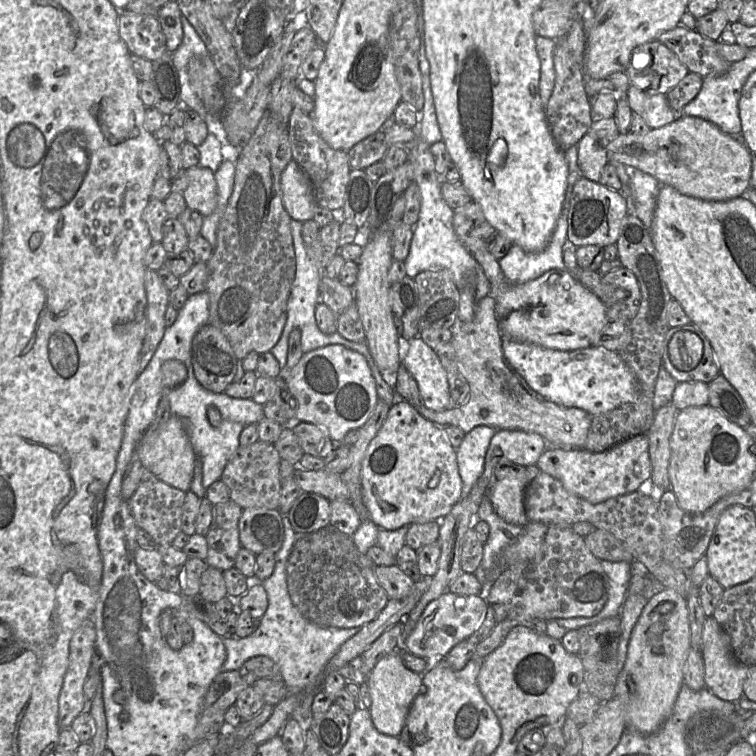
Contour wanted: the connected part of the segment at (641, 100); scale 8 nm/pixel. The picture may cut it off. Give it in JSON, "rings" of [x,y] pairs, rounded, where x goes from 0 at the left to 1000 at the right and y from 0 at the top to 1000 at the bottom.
{"rings":[[[833,112],[829,134],[835,146],[843,148],[860,169],[880,167],[896,156],[897,148],[888,143],[880,124],[857,124]]]}

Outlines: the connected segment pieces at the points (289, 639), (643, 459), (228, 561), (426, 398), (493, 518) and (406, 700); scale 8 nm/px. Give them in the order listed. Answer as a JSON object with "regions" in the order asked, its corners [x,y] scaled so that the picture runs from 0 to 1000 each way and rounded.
{"regions":[[[[373,680],[376,714],[364,733],[360,759],[347,770],[354,788],[354,802],[344,817],[339,833],[323,844],[294,844],[299,857],[295,886],[317,886],[324,874],[336,868],[353,868],[360,872],[372,889],[381,917],[398,917],[399,948],[414,948],[411,934],[419,913],[426,910],[427,885],[448,856],[470,840],[476,829],[426,829],[405,819],[392,803],[381,783],[378,746],[393,713],[380,680]]],[[[852,574],[835,578],[798,598],[780,598],[772,593],[747,595],[724,591],[710,610],[712,619],[741,635],[754,651],[790,667],[802,660],[839,651],[861,630],[858,581]]],[[[307,661],[282,668],[282,687],[274,706],[275,749],[292,755],[310,750],[317,726],[315,690],[321,672]]],[[[556,444],[541,450],[532,481],[552,504],[558,533],[574,544],[597,540],[591,492],[574,462]]],[[[644,656],[638,660],[631,680],[648,697],[635,745],[636,751],[648,753],[663,729],[692,704],[693,697],[677,694],[665,688],[656,679]]],[[[525,860],[507,868],[485,896],[491,933],[488,935],[492,955],[497,964],[515,974],[528,974],[546,925],[558,905],[558,892],[541,886],[533,877]]]]}

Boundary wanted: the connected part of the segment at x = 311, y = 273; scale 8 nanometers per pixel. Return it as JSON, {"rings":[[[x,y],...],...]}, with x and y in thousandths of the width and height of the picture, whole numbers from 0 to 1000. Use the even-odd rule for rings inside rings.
{"rings":[[[385,290],[385,308],[388,315],[390,341],[392,341],[392,364],[386,376],[385,386],[380,399],[380,422],[372,444],[357,466],[369,479],[370,487],[376,487],[380,479],[381,452],[384,440],[394,434],[398,438],[398,459],[401,467],[425,460],[438,455],[451,455],[462,462],[479,468],[485,478],[495,478],[484,452],[467,452],[456,448],[447,439],[439,442],[429,442],[423,438],[417,423],[418,403],[422,397],[422,374],[429,362],[429,356],[423,356],[407,339],[406,325],[399,315],[401,294]]]}

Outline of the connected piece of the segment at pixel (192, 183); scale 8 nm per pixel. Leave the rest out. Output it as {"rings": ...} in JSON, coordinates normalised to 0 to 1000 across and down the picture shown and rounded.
{"rings":[[[259,220],[247,224],[250,243],[242,255],[249,275],[269,287],[280,283],[288,269],[284,228],[276,222]]]}

